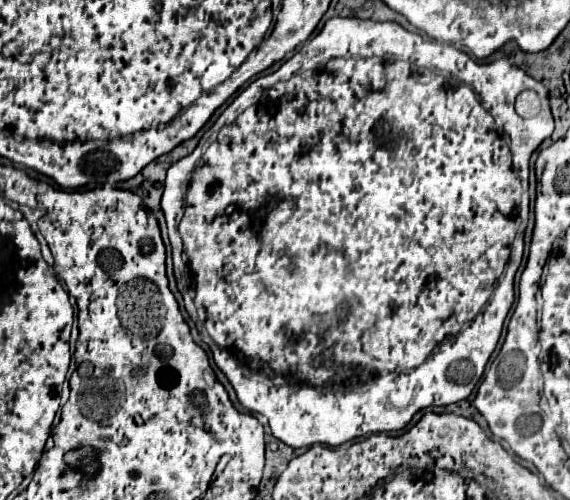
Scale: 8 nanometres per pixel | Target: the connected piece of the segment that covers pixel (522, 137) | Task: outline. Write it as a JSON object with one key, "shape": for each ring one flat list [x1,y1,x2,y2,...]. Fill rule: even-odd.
{"shape":[[333,17,333,19,329,19,323,25,323,29,309,43,301,45,301,49,291,59,287,59,275,73,261,75,249,87,245,87,231,101,231,105,223,111,213,124,213,127,203,136,199,143,199,148,196,149,196,151,201,151,201,157,195,163,195,169,191,171,191,181,189,181,187,193,185,193,185,213,183,213,183,219,179,223,179,233,181,233,181,239,183,239,183,257,185,257,185,263,187,263,187,269,189,269,189,277,193,279,193,293,191,293,191,297,193,297,193,303,197,307,199,321,203,323,203,327,199,331,201,331,203,341,213,351,213,359,215,359,217,367,225,373,225,377,233,385,239,403,252,413,265,415,269,419,269,427,271,427,273,435,277,439,281,439,283,443,291,445,291,447,311,447,315,443,329,445,329,447,339,447,339,445,343,445,347,441,353,441,353,439,359,439,359,437,367,437,367,435,373,435,373,433,403,429,419,409,445,407,445,405,451,405,451,403,467,399,471,395,473,387,483,377,483,369,485,369,485,365,487,365,487,361,489,361,491,353,495,351,497,341,501,337,503,321,505,321,505,317,507,317,507,313,509,313,515,301,514,277,521,264,524,249,523,233,515,237,515,233,517,233,517,227,515,227,515,193,519,193,519,187,529,186,530,158,537,147,543,143,543,139,551,137,551,133,553,133,553,117,551,117,551,109,549,109,547,89,539,81,529,77,521,67,511,65,511,53,505,53,503,57,499,57,493,63,477,63,475,59,471,59,467,53,463,53,455,45,451,45,451,43,437,43,437,41,425,39,419,33,411,33,411,31,403,29,395,21,383,21,381,23,381,21,359,19,359,17],[525,89,537,91,537,95,541,99,541,111,539,111,539,115,535,119,519,117,515,107,513,107,515,105,515,97,521,91,525,91],[212,130,219,131,217,131,217,139,211,141,211,145,209,145,208,140,211,138]]}

